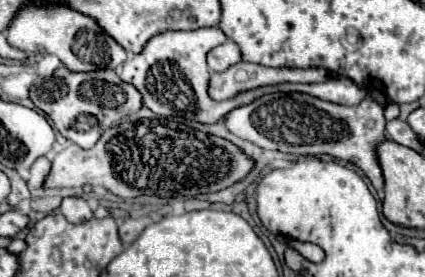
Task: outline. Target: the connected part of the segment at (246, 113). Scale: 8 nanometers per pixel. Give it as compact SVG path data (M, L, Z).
M267 94L251 102L249 106L235 108L225 118L227 128L261 148L279 150L297 156L331 156L345 162L353 162L365 172L375 186L377 194L383 196L383 172L377 158L377 146L385 136L383 108L369 96L357 106L341 106L313 98L309 94Z

